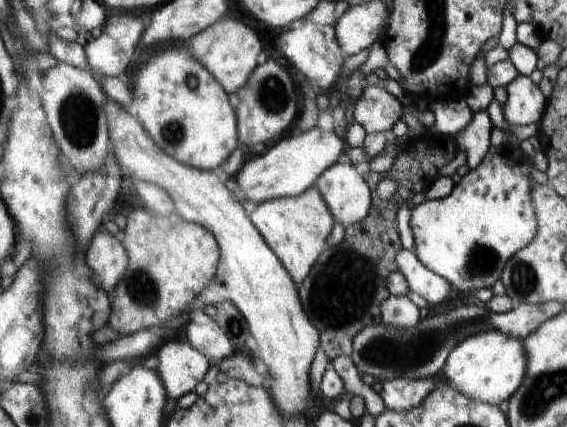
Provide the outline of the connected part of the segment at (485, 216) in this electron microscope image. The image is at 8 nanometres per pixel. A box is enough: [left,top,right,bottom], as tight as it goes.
[410,142,538,292]

